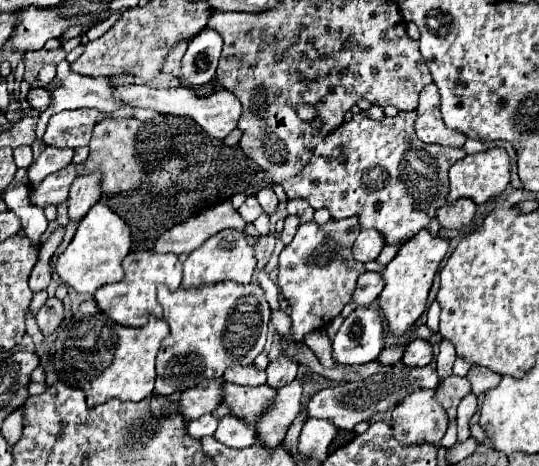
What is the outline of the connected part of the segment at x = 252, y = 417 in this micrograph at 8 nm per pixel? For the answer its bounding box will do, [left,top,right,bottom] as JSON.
[224,384,276,426]

